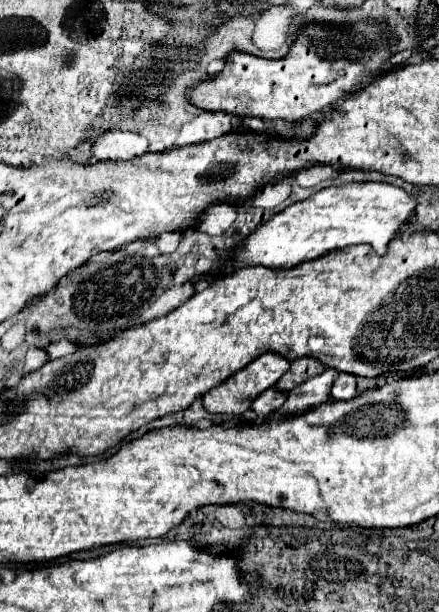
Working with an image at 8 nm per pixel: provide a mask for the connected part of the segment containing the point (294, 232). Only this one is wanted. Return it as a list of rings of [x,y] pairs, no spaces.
[[[344,183],[326,187],[304,201],[288,205],[242,243],[234,245],[234,251],[226,257],[228,265],[220,269],[220,275],[226,275],[232,267],[240,269],[248,265],[290,269],[302,261],[312,261],[358,243],[368,243],[378,255],[386,255],[388,243],[400,233],[400,227],[412,219],[414,209],[416,201],[404,189],[388,183]]]

